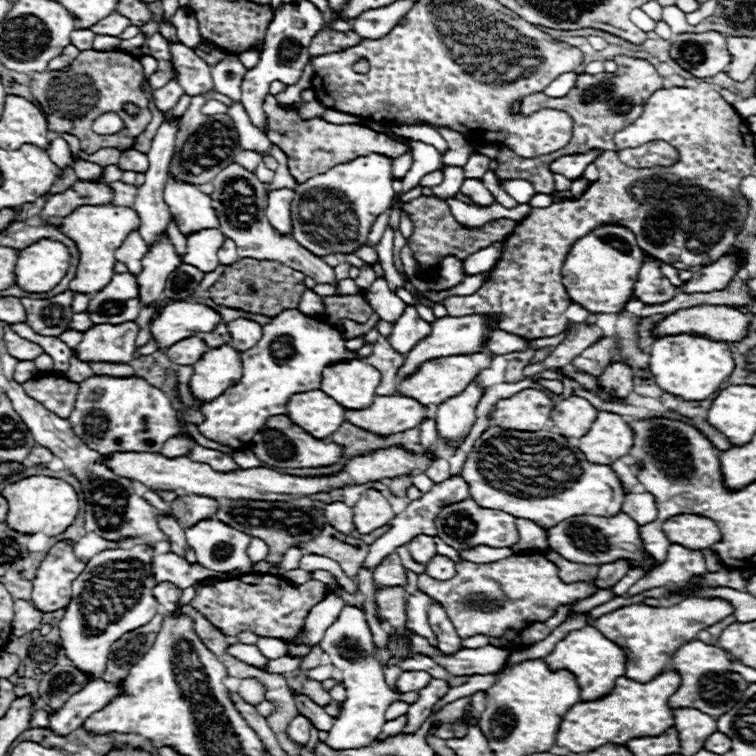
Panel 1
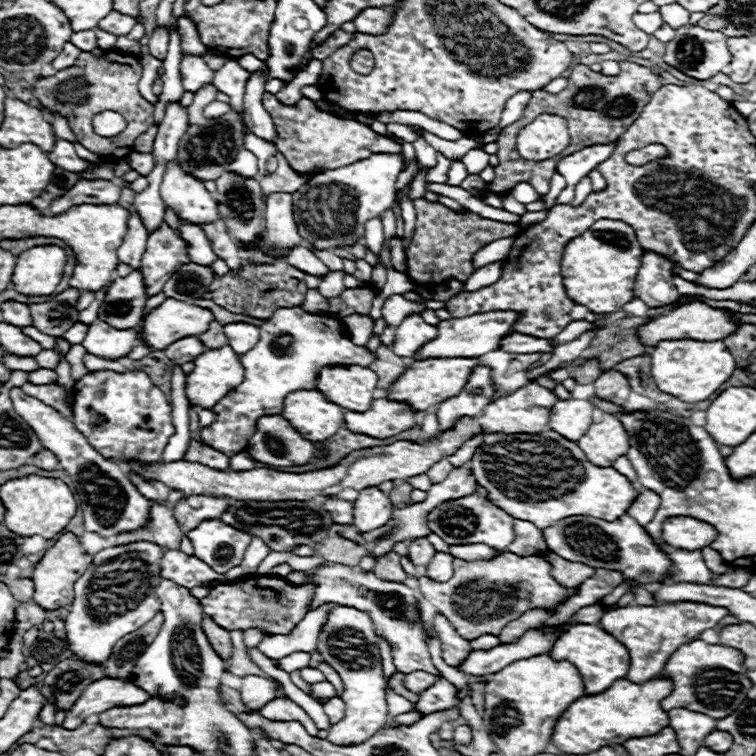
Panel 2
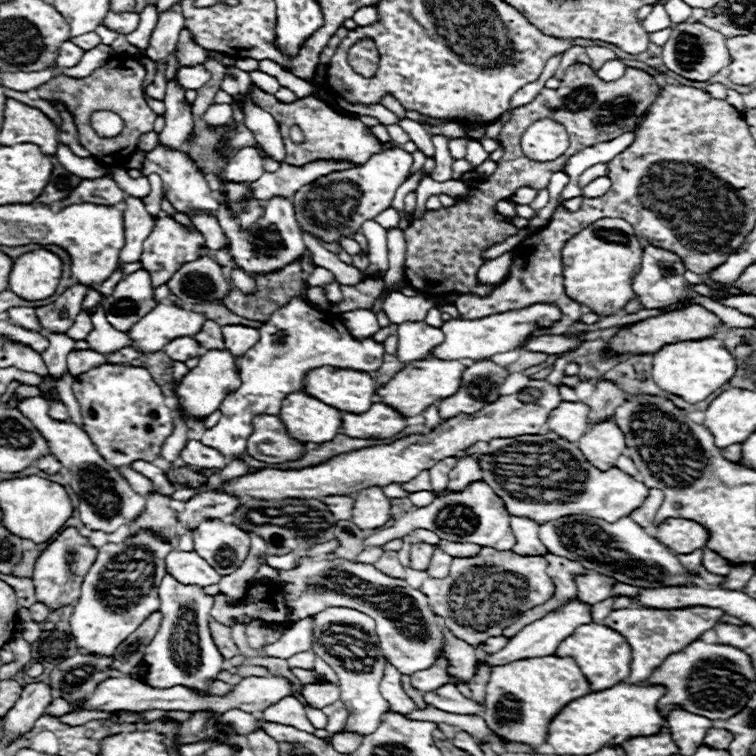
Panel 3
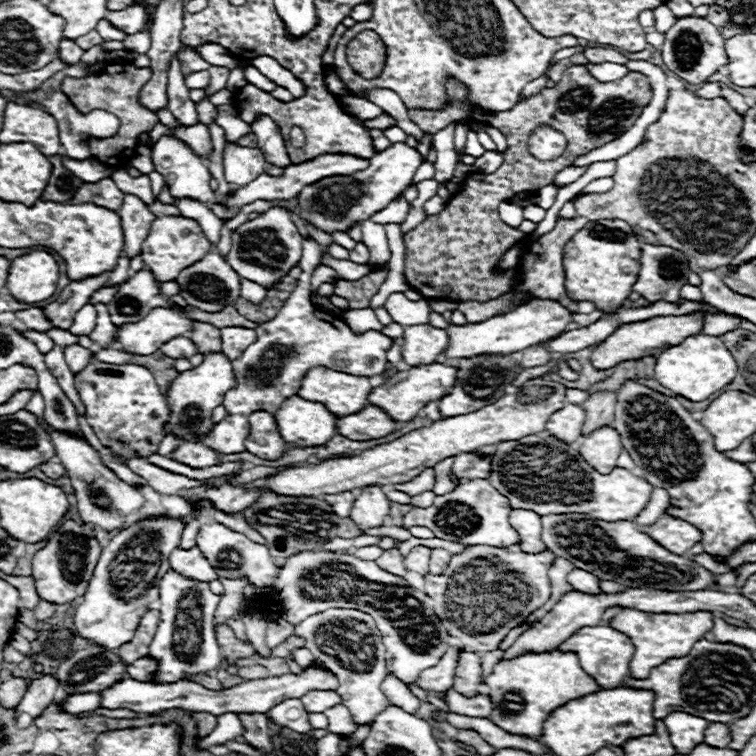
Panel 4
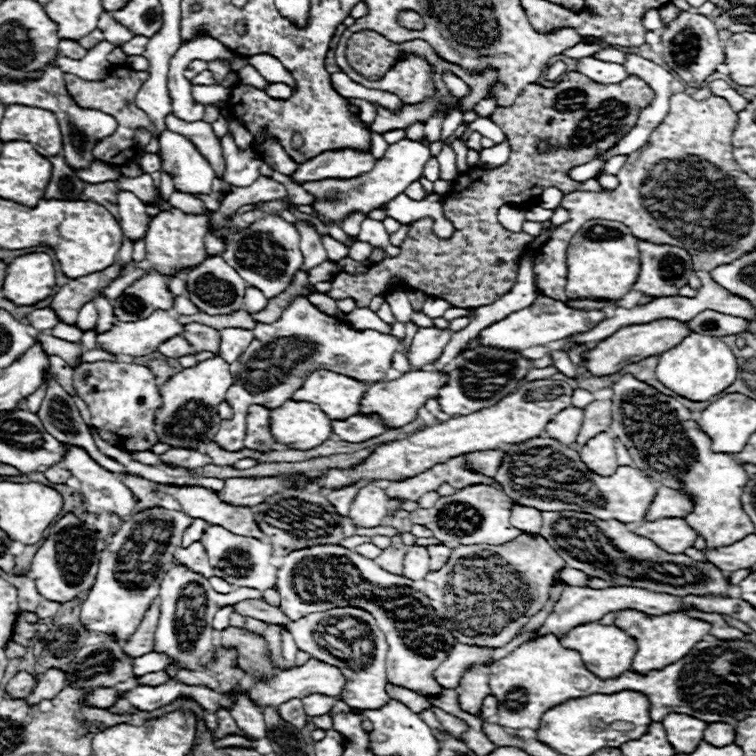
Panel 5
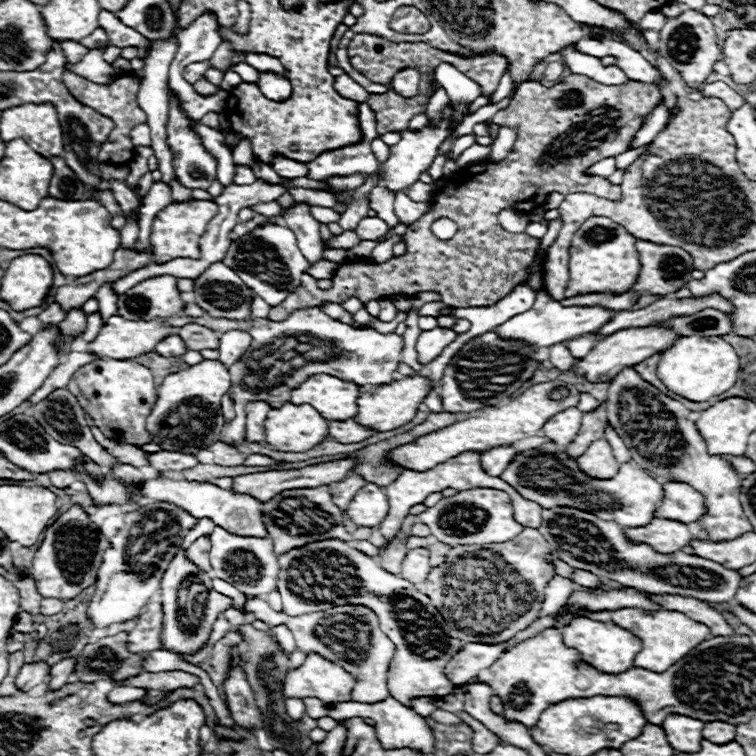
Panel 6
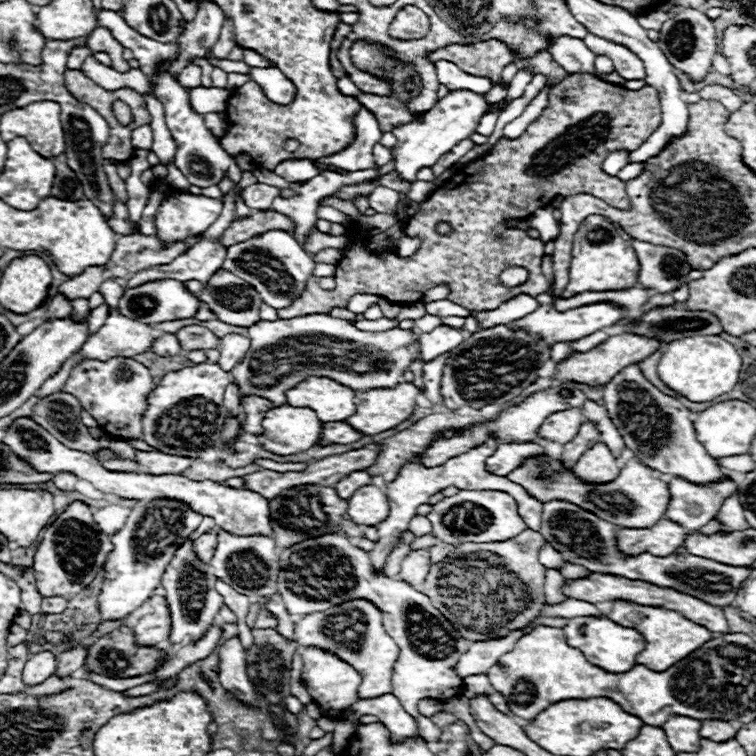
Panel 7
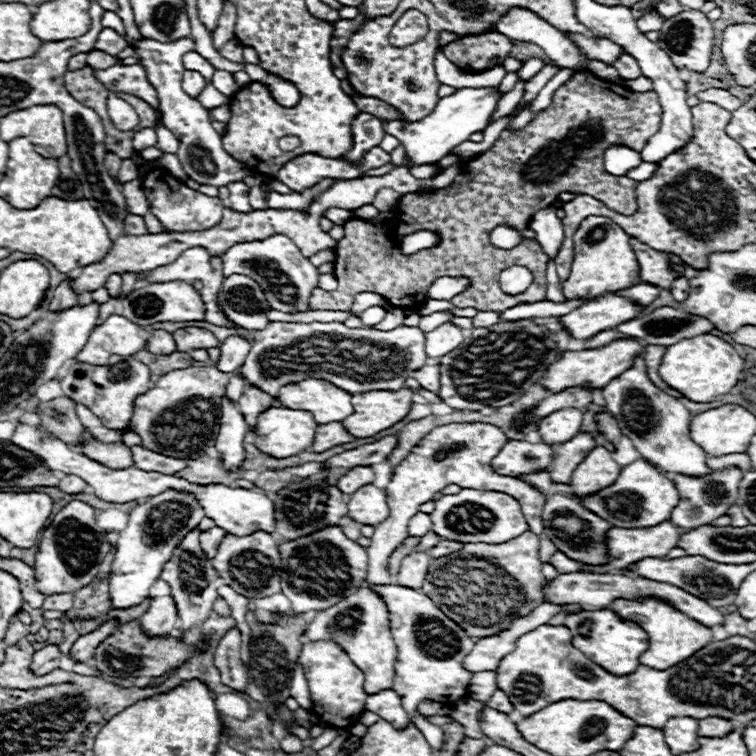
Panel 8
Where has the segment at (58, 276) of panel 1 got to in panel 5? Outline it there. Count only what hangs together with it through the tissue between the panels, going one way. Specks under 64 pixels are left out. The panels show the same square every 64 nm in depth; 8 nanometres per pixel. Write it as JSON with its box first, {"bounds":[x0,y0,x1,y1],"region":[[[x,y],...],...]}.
{"bounds":[2,252,56,306],"region":[[[34,252],[14,258],[6,268],[2,296],[16,306],[34,306],[52,294],[56,270],[48,254]]]}

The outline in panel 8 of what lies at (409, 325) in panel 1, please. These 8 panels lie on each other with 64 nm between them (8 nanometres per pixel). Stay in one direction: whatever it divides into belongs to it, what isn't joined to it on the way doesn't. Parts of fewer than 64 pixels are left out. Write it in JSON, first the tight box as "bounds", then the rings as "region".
{"bounds":[426,322,464,358],"region":[[[446,322],[446,324],[442,324],[436,330],[426,334],[426,354],[430,358],[446,356],[448,352],[456,350],[462,342],[464,342],[462,328],[454,326],[452,322]]]}

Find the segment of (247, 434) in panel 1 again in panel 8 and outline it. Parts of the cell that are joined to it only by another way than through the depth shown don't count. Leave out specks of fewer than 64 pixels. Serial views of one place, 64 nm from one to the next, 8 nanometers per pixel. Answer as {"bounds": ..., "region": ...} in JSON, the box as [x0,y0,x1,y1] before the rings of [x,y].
{"bounds":[238,322,428,396],"region":[[[270,322],[268,324],[268,328],[264,328],[264,330],[256,330],[256,336],[254,336],[254,340],[252,340],[252,350],[250,350],[250,354],[248,354],[248,360],[244,362],[244,368],[240,368],[240,372],[238,374],[242,374],[250,384],[256,384],[258,388],[264,388],[268,394],[272,394],[272,396],[276,396],[276,392],[284,386],[284,384],[290,384],[292,380],[306,380],[308,376],[320,376],[320,378],[324,378],[324,380],[328,380],[328,382],[332,382],[332,384],[336,384],[338,388],[344,388],[346,392],[370,392],[370,390],[374,390],[374,388],[384,388],[384,390],[392,390],[392,392],[396,392],[396,390],[400,390],[400,388],[404,388],[404,382],[406,382],[406,378],[412,374],[412,372],[416,372],[416,370],[420,370],[422,366],[426,366],[426,362],[428,362],[428,356],[426,356],[426,334],[418,328],[418,326],[398,326],[398,328],[394,328],[394,330],[374,330],[374,328],[346,328],[342,322],[310,322],[310,324],[304,324],[304,322]]]}

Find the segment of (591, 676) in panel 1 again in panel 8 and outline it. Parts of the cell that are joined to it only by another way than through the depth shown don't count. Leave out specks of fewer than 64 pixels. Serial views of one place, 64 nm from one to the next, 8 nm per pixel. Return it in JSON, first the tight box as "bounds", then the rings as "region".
{"bounds":[564,610,648,676],"region":[[[582,610],[568,614],[564,626],[572,632],[572,642],[580,648],[592,662],[616,676],[628,676],[640,666],[640,654],[648,650],[648,634],[632,620],[622,620],[614,610]]]}

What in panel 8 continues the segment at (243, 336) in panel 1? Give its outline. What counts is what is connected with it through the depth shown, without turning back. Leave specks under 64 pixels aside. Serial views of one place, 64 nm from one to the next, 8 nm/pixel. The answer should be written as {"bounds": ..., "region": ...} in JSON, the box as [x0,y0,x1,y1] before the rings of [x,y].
{"bounds":[218,336,252,372],"region":[[[240,336],[226,338],[226,342],[220,346],[220,360],[218,360],[220,372],[236,372],[238,368],[242,368],[250,352],[250,346],[252,344]]]}

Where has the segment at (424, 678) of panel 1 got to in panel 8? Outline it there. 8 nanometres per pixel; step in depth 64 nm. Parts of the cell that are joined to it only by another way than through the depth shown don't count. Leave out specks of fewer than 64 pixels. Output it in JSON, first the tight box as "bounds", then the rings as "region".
{"bounds":[464,604,582,672],"region":[[[540,604],[536,610],[532,610],[528,616],[512,620],[510,628],[494,634],[480,638],[474,646],[474,650],[464,658],[464,666],[470,668],[470,672],[482,672],[482,670],[496,670],[500,660],[516,648],[518,638],[524,632],[530,632],[532,628],[538,628],[540,624],[546,624],[558,610],[568,608],[570,614],[576,610],[582,610],[582,606],[552,606],[552,604]]]}

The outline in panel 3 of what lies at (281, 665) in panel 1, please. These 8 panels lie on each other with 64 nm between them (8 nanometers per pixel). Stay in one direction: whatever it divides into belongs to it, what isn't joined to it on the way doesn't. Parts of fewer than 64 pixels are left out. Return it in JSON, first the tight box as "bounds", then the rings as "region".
{"bounds":[288,650,314,670],"region":[[[306,650],[306,652],[298,652],[296,656],[290,656],[288,658],[288,664],[290,668],[306,668],[306,670],[312,670],[314,668],[314,652]]]}

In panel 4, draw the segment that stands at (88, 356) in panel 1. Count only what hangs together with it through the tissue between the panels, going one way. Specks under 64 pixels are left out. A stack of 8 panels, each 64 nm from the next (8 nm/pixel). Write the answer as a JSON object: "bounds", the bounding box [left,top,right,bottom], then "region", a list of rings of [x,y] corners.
{"bounds":[90,304,116,348],"region":[[[96,304],[96,312],[98,312],[98,318],[96,318],[96,328],[94,332],[90,334],[90,338],[98,344],[102,344],[104,348],[108,348],[112,344],[112,336],[116,334],[116,326],[110,322],[110,312],[108,312],[108,306],[106,304]]]}

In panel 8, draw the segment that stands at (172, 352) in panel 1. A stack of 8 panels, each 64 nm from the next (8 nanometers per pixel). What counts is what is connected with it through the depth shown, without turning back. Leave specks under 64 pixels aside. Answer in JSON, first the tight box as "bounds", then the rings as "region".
{"bounds":[146,330,176,352],"region":[[[154,330],[150,332],[150,338],[146,342],[146,350],[148,352],[174,352],[176,344],[170,332],[164,330]]]}

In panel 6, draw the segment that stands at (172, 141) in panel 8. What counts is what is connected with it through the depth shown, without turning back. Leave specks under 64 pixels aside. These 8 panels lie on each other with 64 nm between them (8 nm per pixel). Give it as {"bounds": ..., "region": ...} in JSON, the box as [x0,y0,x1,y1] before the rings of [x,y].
{"bounds":[138,36,176,182],"region":[[[176,36],[170,38],[170,40],[156,40],[148,58],[146,58],[146,66],[142,68],[142,76],[144,76],[144,82],[138,90],[138,104],[140,108],[144,108],[146,116],[148,116],[148,126],[150,126],[150,132],[152,132],[152,150],[154,150],[154,156],[158,158],[158,170],[162,172],[162,180],[164,182],[170,182],[172,176],[174,176],[174,168],[172,168],[172,150],[168,146],[168,134],[166,134],[166,124],[168,124],[168,94],[166,94],[166,82],[168,82],[168,68],[170,68],[170,62],[174,58],[174,52],[176,52]]]}

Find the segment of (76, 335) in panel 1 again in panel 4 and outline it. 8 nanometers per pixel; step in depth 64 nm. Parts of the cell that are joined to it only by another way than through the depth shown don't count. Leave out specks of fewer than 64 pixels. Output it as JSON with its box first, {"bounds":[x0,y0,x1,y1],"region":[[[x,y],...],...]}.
{"bounds":[70,304,96,336],"region":[[[86,304],[76,312],[76,318],[74,318],[74,324],[70,326],[70,332],[78,334],[78,336],[90,334],[94,330],[94,320],[96,320],[96,310],[92,304]]]}

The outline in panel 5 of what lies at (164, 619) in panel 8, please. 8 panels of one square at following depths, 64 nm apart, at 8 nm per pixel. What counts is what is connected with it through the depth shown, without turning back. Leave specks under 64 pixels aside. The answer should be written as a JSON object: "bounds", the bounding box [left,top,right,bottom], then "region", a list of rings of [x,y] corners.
{"bounds":[124,604,160,658],"region":[[[152,604],[140,626],[136,628],[136,632],[124,642],[124,652],[132,658],[138,658],[138,656],[144,656],[148,652],[154,650],[154,634],[156,634],[156,628],[158,628],[158,618],[160,618],[160,608],[156,604]]]}

